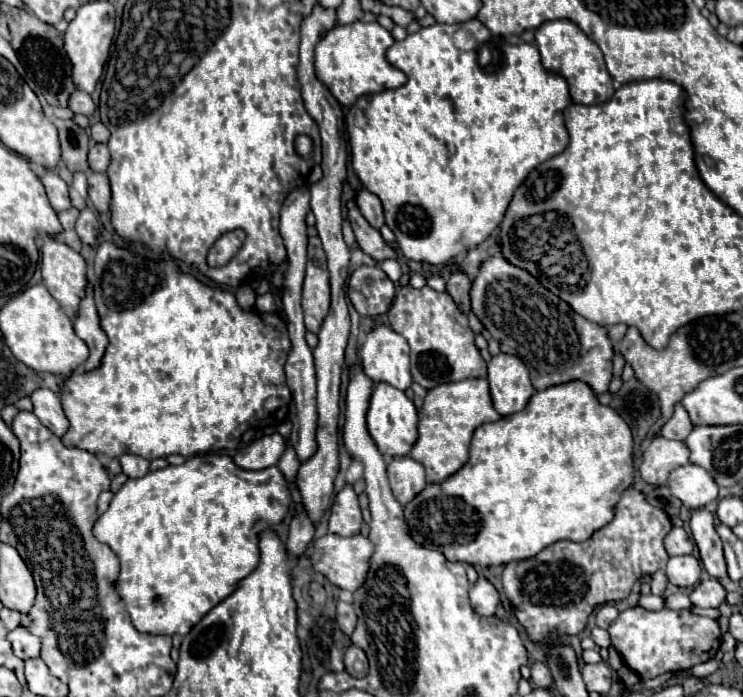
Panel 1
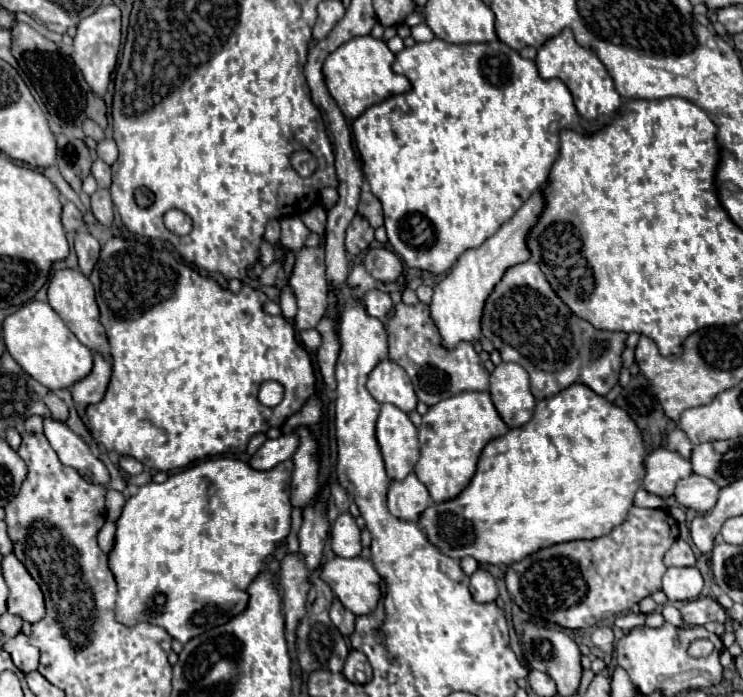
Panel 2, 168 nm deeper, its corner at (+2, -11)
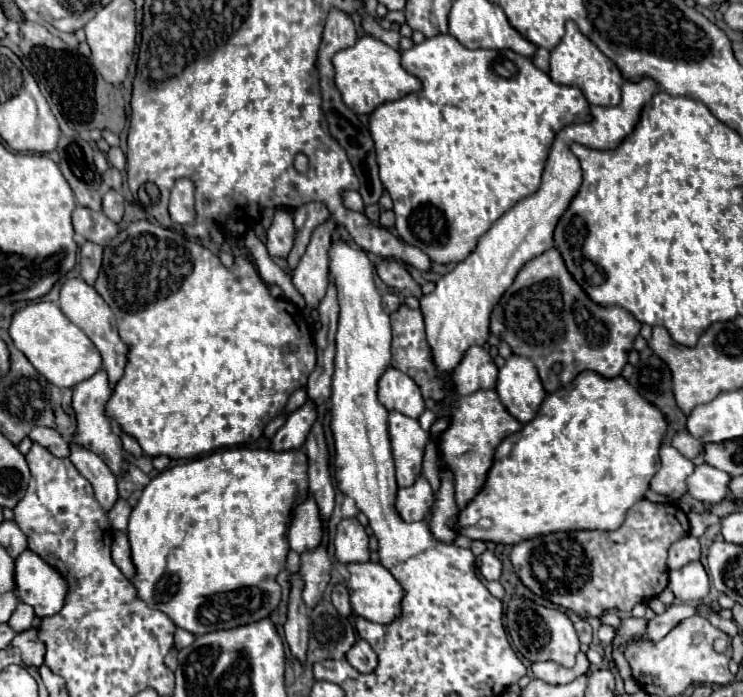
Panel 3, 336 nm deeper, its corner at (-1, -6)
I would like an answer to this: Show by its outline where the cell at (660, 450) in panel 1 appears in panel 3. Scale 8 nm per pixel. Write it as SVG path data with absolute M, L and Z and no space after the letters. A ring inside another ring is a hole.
M672 445L660 447L660 469L650 481L650 489L660 495L682 497L686 493L686 477L694 471L694 463Z

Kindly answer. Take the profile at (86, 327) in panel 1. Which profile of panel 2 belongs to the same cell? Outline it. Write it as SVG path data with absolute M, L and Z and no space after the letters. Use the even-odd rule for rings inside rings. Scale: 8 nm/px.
M93 356L93 370L87 378L73 384L73 402L79 406L79 410L85 410L89 404L97 404L103 400L107 386L111 378L111 364L101 356Z

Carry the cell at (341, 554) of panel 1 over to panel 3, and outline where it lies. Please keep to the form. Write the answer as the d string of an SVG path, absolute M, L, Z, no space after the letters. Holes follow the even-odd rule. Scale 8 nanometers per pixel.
M372 561L348 563L346 569L350 573L346 587L350 593L350 603L352 603L354 613L368 619L368 621L374 621L374 623L394 621L398 611L400 611L400 601L402 601L404 591L400 587L400 583L392 577L392 573L386 567L382 567L380 563L372 563Z

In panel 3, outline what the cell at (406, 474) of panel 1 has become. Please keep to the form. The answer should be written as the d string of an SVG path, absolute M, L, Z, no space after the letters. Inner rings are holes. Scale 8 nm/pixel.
M422 475L414 481L414 485L398 489L396 511L408 523L426 519L432 505L434 505L434 493L432 493L426 477L422 477Z

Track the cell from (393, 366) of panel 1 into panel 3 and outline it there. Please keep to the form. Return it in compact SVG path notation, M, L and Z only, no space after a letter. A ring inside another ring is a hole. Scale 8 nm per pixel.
M388 367L378 381L378 399L388 411L400 411L418 419L424 413L424 399L420 387L406 373Z

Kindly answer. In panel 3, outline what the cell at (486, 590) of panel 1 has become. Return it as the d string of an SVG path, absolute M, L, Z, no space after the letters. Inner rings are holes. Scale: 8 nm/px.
M484 551L480 557L476 557L476 565L486 581L498 581L502 575L502 563L494 557L492 551Z

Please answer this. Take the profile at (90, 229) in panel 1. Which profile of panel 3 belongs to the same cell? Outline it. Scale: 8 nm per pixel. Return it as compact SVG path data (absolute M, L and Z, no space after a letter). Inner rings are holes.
M86 241L80 247L80 277L92 285L98 277L100 265L102 265L102 245Z

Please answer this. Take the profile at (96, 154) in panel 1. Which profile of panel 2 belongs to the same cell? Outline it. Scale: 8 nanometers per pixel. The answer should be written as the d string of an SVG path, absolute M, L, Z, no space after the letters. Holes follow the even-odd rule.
M95 160L91 172L93 172L99 188L109 188L111 186L111 166L109 164L105 164L103 160Z

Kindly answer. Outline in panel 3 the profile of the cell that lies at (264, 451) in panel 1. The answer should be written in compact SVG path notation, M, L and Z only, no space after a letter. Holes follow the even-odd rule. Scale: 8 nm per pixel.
M306 401L304 407L294 411L286 423L276 431L276 435L270 441L272 451L290 451L290 449L300 449L306 441L306 435L316 419L316 407L314 403Z

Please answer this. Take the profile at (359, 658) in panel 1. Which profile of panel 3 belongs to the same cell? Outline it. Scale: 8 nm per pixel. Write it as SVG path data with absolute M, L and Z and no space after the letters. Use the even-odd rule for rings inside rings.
M364 639L354 643L354 647L346 653L346 659L360 673L372 673L376 669L376 653Z

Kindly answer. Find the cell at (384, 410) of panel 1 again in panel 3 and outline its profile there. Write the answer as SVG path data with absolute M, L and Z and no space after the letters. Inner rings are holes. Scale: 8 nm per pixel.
M398 411L388 413L388 433L396 463L398 487L410 487L410 483L414 483L422 471L422 455L428 433L418 425L416 419Z

